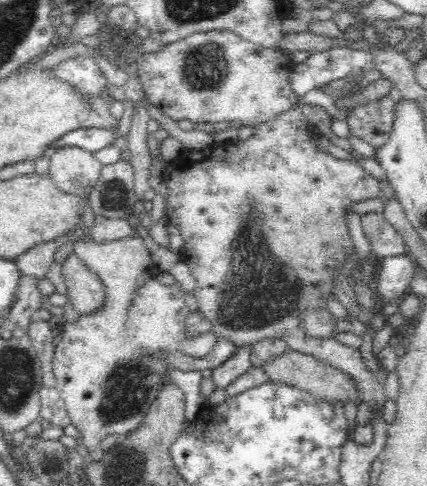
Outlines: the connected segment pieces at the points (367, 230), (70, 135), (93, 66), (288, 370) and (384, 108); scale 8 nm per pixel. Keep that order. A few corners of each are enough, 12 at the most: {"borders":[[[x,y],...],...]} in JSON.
{"borders":[[[382,213],[360,216],[375,257],[404,255],[406,243]],[[78,128],[55,141],[93,153],[112,145],[118,128]],[[90,54],[62,61],[54,75],[82,97],[109,82]],[[288,349],[261,369],[322,400],[359,400],[357,382]],[[388,96],[350,109],[351,136],[376,149],[394,124]]]}

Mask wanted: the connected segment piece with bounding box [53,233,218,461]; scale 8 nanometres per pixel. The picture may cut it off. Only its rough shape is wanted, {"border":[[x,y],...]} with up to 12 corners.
{"border":[[139,234],[73,252],[101,307],[62,323],[53,373],[92,461],[204,358],[186,294],[148,274]]}

